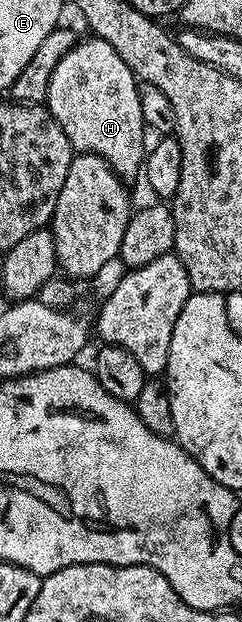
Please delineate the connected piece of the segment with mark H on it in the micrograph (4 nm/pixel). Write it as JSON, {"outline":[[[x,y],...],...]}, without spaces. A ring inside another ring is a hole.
{"outline":[[[92,36],[91,41],[80,40],[70,51],[61,58],[53,69],[48,79],[48,93],[45,107],[53,115],[53,119],[65,131],[72,150],[76,154],[92,153],[109,163],[109,167],[120,179],[139,177],[143,168],[145,154],[149,148],[149,141],[143,138],[145,126],[141,115],[141,99],[139,98],[140,82],[125,67],[125,59],[109,47],[97,36]]]}

